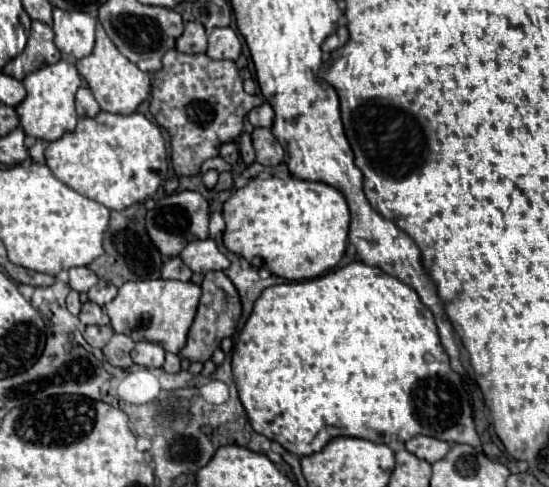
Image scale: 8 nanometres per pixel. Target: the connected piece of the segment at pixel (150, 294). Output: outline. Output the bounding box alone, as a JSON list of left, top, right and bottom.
[106,279,200,353]

